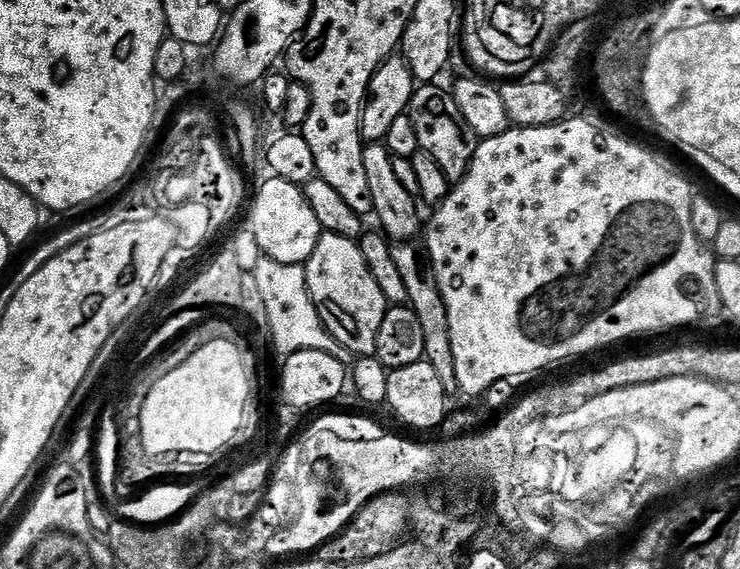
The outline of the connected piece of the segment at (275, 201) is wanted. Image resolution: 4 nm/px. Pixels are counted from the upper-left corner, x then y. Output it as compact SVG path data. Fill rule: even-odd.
M277 177L267 182L266 186L256 188L254 194L252 213L246 224L254 234L261 253L274 262L307 264L310 254L314 254L314 246L318 246L322 229L318 214L314 214L314 206L310 206L303 187Z

